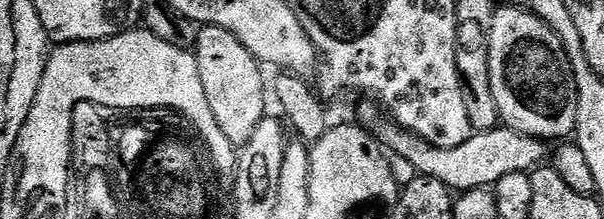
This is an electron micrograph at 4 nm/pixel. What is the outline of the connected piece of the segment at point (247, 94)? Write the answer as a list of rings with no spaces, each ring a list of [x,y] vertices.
[[[212,25],[200,28],[193,52],[201,75],[201,87],[205,87],[209,108],[213,110],[213,119],[217,119],[232,147],[247,145],[253,131],[257,131],[257,123],[261,123],[268,112],[267,97],[263,94],[264,70],[259,60],[248,51],[245,43],[241,43],[241,39],[237,39],[237,35],[225,31],[225,27]]]

